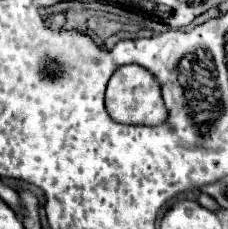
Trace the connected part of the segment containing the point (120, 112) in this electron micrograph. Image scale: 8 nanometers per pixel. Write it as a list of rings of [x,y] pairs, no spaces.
[[[136,64],[122,66],[112,74],[112,78],[108,82],[108,90],[106,90],[106,110],[108,110],[110,118],[120,124],[158,126],[166,118],[166,106],[160,96],[158,82],[152,78],[152,74],[148,74],[148,70],[144,70]]]

